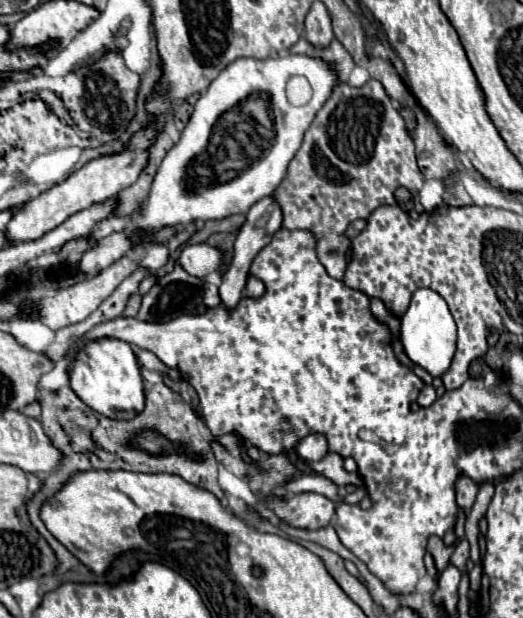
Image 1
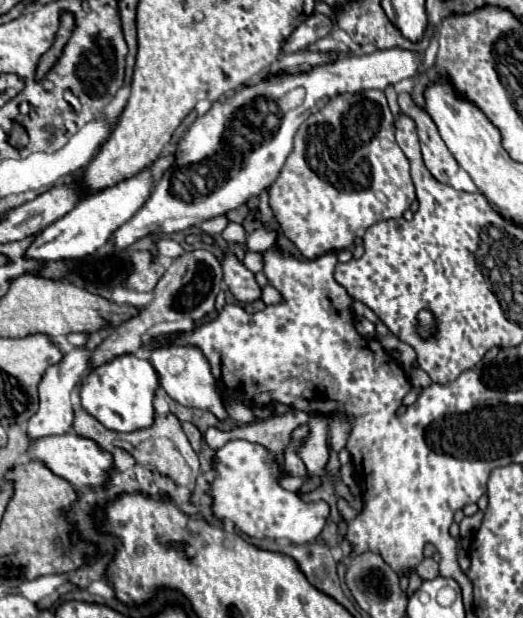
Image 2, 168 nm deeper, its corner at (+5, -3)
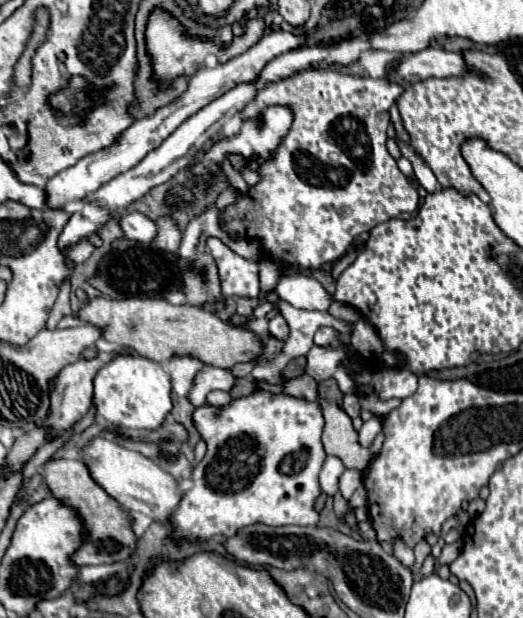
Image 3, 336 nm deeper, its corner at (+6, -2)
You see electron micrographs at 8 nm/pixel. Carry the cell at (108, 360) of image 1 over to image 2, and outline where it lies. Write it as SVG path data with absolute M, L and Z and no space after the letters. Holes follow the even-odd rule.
M133 353L119 355L101 367L89 369L79 383L79 397L83 409L113 431L137 431L149 427L155 417L153 395L159 387L157 373L147 359L139 359Z

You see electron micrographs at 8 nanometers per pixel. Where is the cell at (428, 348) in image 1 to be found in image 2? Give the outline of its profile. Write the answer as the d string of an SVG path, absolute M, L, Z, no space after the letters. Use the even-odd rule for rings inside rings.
M427 309L419 311L419 315L417 315L417 333L419 333L421 339L425 339L425 341L431 339L437 333L435 325L437 325L435 315L431 311L427 311Z

